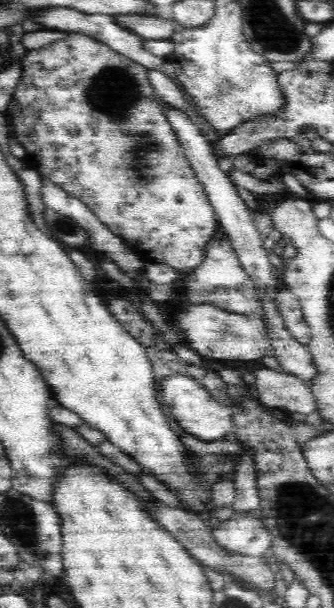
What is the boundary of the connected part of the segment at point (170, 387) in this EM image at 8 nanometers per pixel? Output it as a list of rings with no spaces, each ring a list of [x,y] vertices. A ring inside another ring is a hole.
[[[170,375],[163,378],[161,397],[165,409],[189,435],[195,435],[203,441],[221,440],[232,437],[234,427],[232,413],[224,403],[215,401],[200,381],[189,375]]]

